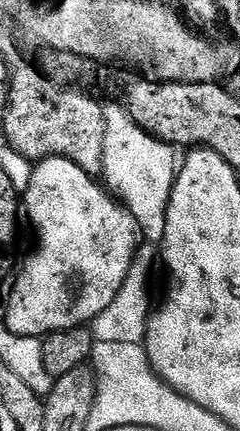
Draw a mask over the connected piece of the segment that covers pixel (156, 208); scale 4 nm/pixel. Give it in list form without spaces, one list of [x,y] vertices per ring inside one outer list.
[[[106,121],[102,175],[106,185],[118,196],[122,205],[135,216],[142,237],[158,245],[164,239],[170,192],[176,178],[176,151],[168,142],[162,142],[147,133],[138,122],[124,121]]]

